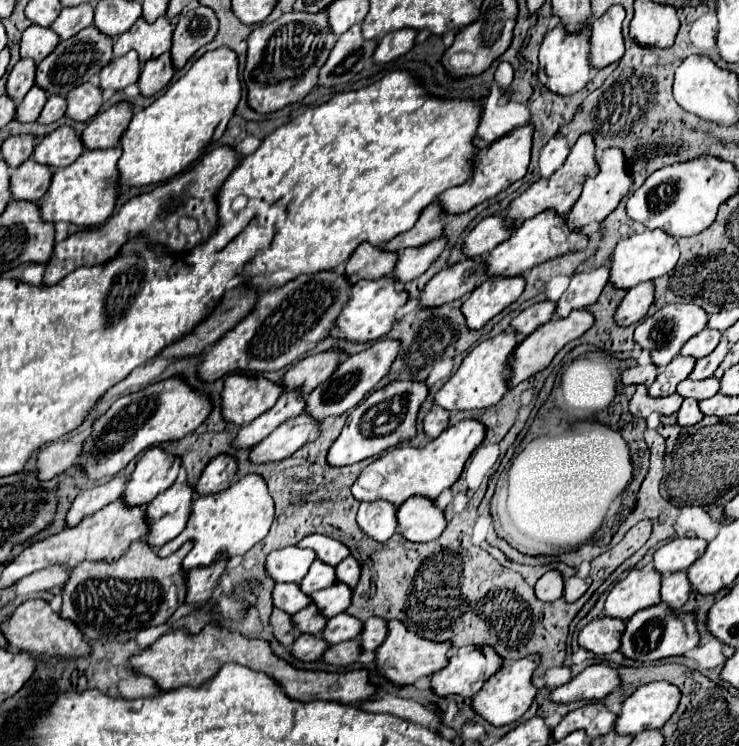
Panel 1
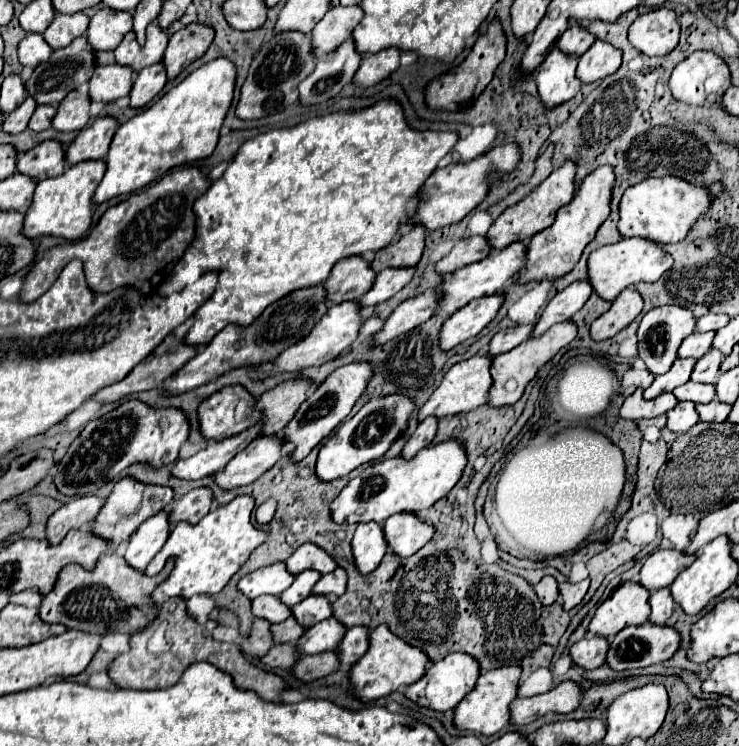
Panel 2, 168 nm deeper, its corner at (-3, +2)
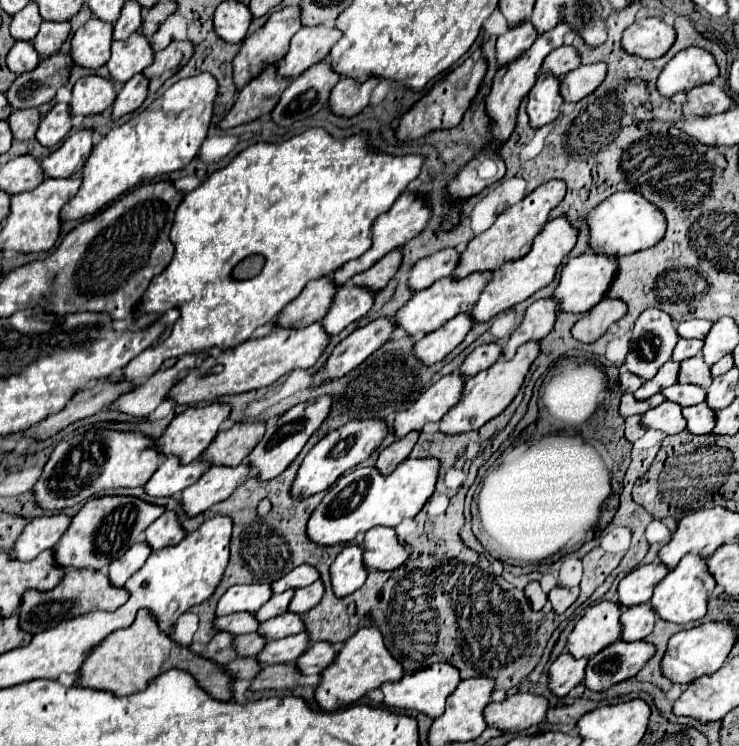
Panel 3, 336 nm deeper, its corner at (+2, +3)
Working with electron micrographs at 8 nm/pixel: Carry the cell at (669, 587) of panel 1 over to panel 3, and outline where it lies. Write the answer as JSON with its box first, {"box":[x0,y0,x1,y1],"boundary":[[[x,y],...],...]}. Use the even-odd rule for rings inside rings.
{"box":[621,605,657,641],"boundary":[[[635,605],[627,607],[621,613],[621,639],[623,641],[643,641],[657,621],[657,615],[653,613],[651,605]]]}

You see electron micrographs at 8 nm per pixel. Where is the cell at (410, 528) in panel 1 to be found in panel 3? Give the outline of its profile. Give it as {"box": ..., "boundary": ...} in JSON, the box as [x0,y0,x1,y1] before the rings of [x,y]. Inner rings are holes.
{"box":[363,529,409,571],"boundary":[[[369,529],[363,539],[363,565],[365,569],[393,571],[409,555],[409,547],[401,545],[393,529]]]}

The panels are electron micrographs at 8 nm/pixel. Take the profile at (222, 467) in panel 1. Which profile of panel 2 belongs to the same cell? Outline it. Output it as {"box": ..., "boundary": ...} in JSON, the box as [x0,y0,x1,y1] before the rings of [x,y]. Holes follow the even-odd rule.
{"box":[170,486,214,524],"boundary":[[[200,486],[200,488],[194,488],[190,490],[186,496],[182,496],[182,500],[172,508],[170,512],[170,522],[176,524],[176,522],[190,522],[190,524],[196,524],[202,516],[208,514],[210,506],[212,506],[212,500],[214,500],[214,494],[208,486]]]}

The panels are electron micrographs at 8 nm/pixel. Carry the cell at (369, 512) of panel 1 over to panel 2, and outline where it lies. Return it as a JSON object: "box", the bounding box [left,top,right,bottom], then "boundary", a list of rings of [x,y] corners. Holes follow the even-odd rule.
{"box":[352,522,388,574],"boundary":[[[360,522],[356,534],[352,538],[354,564],[362,574],[372,572],[384,554],[388,552],[388,544],[384,542],[384,528],[376,522]]]}

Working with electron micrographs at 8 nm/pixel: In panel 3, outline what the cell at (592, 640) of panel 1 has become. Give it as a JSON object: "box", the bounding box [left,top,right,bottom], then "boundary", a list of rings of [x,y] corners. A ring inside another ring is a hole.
{"box":[547,653,589,697],"boundary":[[[563,653],[561,657],[557,657],[547,675],[549,675],[549,691],[555,695],[555,697],[567,697],[567,693],[579,685],[585,677],[585,665],[587,665],[589,659],[573,659],[569,653]]]}

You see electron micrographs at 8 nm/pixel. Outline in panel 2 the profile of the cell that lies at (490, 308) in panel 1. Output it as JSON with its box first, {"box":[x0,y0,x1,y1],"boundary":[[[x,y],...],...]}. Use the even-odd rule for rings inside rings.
{"box":[440,294,504,350],"boundary":[[[492,294],[488,298],[478,298],[476,302],[470,302],[456,314],[448,316],[440,332],[442,350],[450,350],[466,342],[468,338],[480,334],[482,328],[486,328],[496,318],[496,312],[500,310],[504,300],[504,294]]]}

